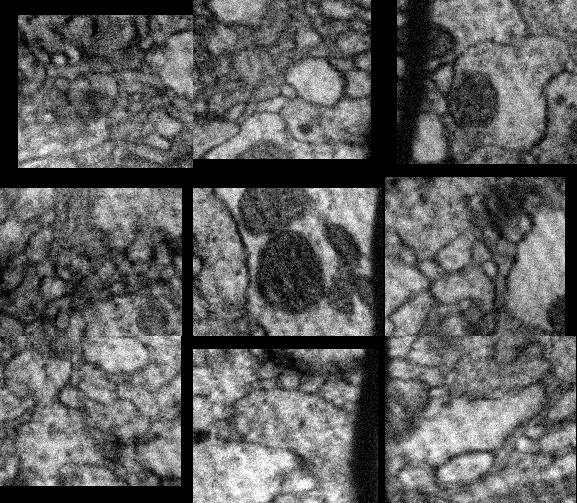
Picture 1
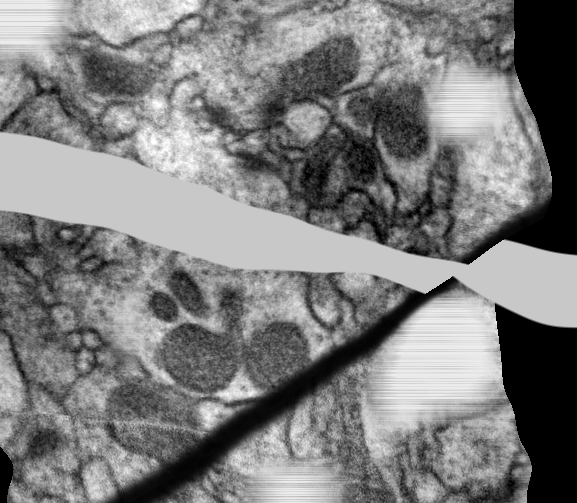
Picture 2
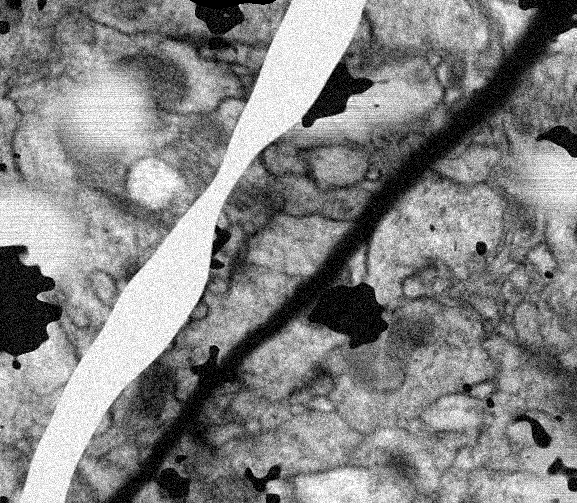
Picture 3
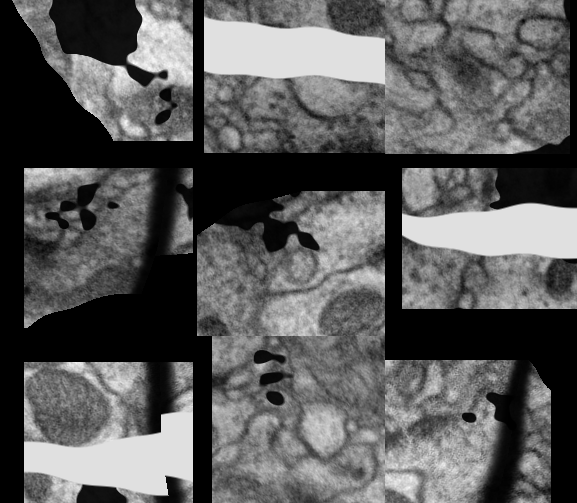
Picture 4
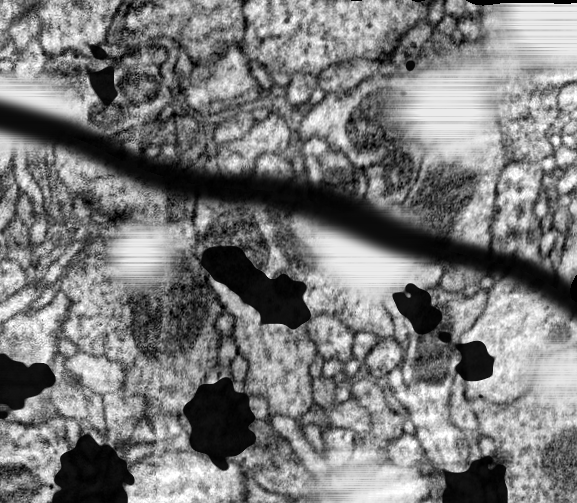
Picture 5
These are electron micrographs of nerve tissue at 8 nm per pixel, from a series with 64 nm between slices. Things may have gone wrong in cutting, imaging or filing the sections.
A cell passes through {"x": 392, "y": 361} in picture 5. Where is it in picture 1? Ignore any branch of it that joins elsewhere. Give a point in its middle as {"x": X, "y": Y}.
{"x": 410, "y": 317}

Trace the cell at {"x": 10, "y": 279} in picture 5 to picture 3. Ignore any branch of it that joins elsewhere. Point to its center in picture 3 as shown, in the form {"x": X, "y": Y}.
{"x": 550, "y": 327}

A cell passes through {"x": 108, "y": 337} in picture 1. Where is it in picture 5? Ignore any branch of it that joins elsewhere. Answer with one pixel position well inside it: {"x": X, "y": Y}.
{"x": 100, "y": 377}

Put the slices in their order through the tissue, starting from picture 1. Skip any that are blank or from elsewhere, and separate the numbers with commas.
1, 4, 3, 2, 5

